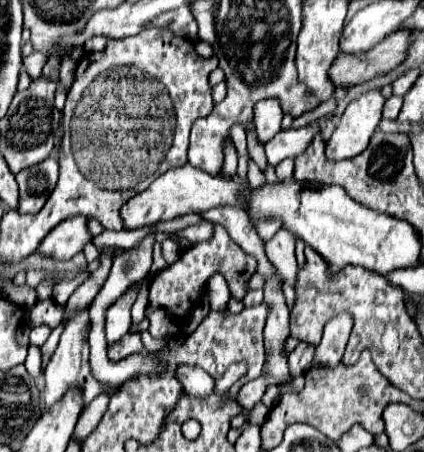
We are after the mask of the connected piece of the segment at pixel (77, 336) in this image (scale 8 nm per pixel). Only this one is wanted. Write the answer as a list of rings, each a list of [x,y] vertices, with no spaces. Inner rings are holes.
[[[87,311],[69,317],[65,331],[61,335],[59,347],[55,349],[51,361],[45,367],[45,373],[43,373],[43,377],[45,377],[45,391],[43,391],[45,409],[51,409],[59,399],[63,399],[71,387],[77,387],[83,393],[85,405],[91,403],[91,399],[95,399],[103,391],[103,387],[93,379],[93,375],[89,371],[89,345],[87,345],[87,339],[81,339],[81,327],[85,327],[85,323],[89,323]]]

